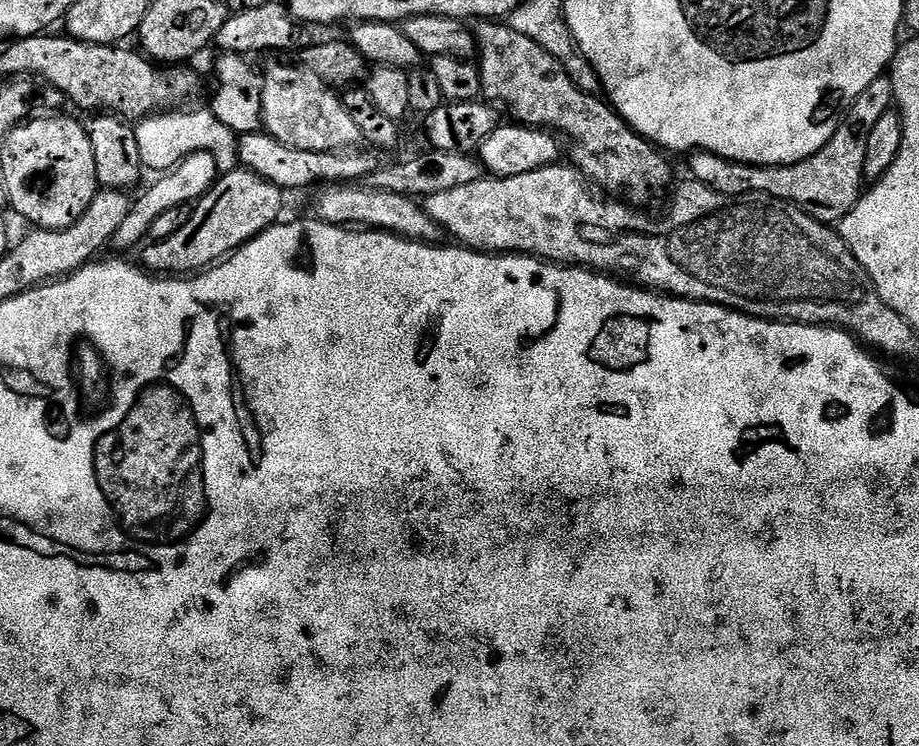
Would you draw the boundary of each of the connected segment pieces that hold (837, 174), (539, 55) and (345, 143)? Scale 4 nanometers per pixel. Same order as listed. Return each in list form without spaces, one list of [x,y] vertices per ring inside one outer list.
[[[887,75],[879,76],[854,102],[848,107],[848,112],[842,118],[838,130],[810,158],[799,160],[793,164],[739,164],[737,160],[727,160],[713,152],[702,152],[699,150],[691,153],[692,172],[691,179],[697,180],[699,184],[710,186],[710,190],[718,190],[718,194],[727,196],[745,196],[751,192],[761,192],[763,196],[773,196],[776,200],[783,200],[785,204],[792,204],[805,216],[811,216],[813,221],[824,224],[839,225],[843,216],[850,214],[850,210],[856,208],[856,203],[862,195],[862,187],[865,183],[864,163],[866,162],[866,141],[874,131],[874,125],[882,118],[882,114],[893,111],[894,97],[892,95],[892,82]]]
[[[484,22],[479,26],[481,28],[477,27],[475,34],[478,45],[478,67],[482,78],[482,96],[485,101],[503,106],[506,112],[508,107],[508,112],[512,115],[509,117],[515,123],[530,128],[543,128],[561,137],[569,136],[572,139],[571,163],[576,171],[582,173],[589,182],[599,186],[605,193],[615,194],[640,210],[647,209],[649,207],[647,204],[656,204],[664,195],[665,197],[669,195],[673,187],[672,168],[664,158],[665,153],[652,141],[645,140],[643,136],[629,128],[607,99],[578,90],[578,86],[574,86],[574,82],[565,74],[558,58],[542,50],[542,46],[534,42],[534,38],[518,34],[518,30],[508,27],[504,22]]]
[[[307,66],[300,68],[272,68],[263,73],[260,89],[264,106],[264,128],[267,135],[286,146],[311,152],[352,150],[361,143],[358,126],[350,122],[341,97],[329,90],[324,81]]]

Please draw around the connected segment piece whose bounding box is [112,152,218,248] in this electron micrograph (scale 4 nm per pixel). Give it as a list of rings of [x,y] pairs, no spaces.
[[[195,152],[186,157],[175,168],[163,173],[156,181],[141,194],[132,205],[132,212],[126,216],[125,221],[114,234],[112,244],[120,248],[132,248],[135,244],[143,245],[145,243],[150,226],[154,226],[154,218],[161,214],[166,214],[166,210],[174,210],[174,206],[183,204],[192,204],[199,201],[200,197],[205,196],[212,189],[212,185],[218,179],[218,169],[214,154],[209,152]]]

